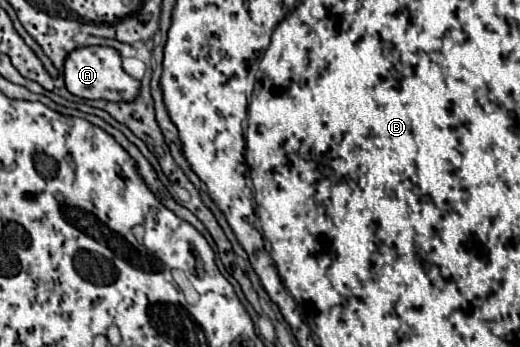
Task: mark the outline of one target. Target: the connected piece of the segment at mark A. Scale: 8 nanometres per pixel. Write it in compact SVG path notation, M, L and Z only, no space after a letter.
M81 47L65 59L65 85L83 99L133 101L139 95L139 79L127 75L121 67L121 55L113 47Z

